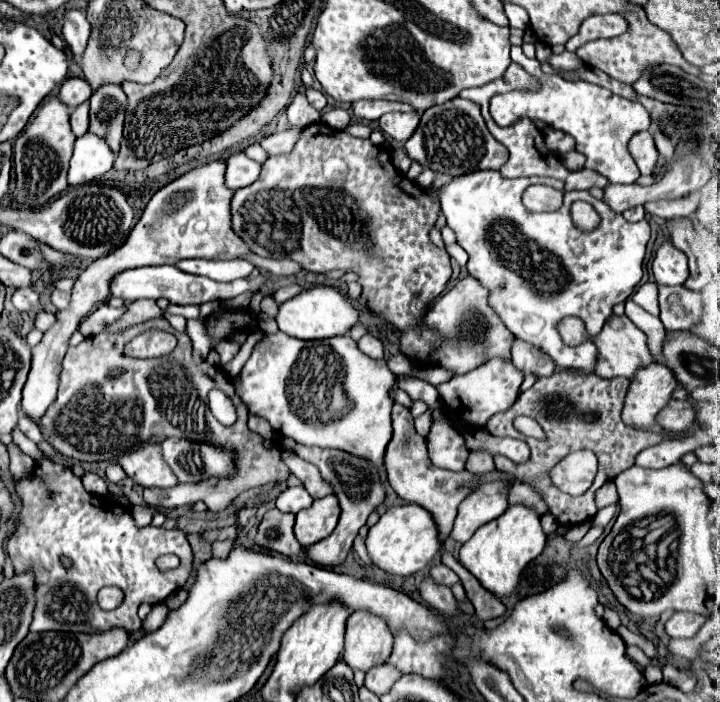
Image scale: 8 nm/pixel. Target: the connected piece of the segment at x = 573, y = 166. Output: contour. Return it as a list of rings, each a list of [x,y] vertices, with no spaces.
[[[568,152],[568,154],[560,156],[560,158],[568,166],[568,170],[580,170],[580,168],[584,168],[584,162],[586,162],[586,156],[580,154],[580,152]]]

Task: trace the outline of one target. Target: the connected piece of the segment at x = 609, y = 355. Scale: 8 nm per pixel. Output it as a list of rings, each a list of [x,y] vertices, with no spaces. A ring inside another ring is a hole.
[[[612,316],[602,332],[594,338],[596,340],[596,348],[598,348],[598,364],[596,364],[596,374],[602,378],[628,378],[632,380],[632,376],[636,374],[636,370],[646,368],[648,364],[654,362],[650,350],[648,350],[648,338],[646,334],[632,324],[626,316]]]

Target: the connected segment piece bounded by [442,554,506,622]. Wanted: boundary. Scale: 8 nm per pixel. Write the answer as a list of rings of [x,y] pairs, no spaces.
[[[442,554],[442,562],[460,576],[460,582],[462,582],[462,586],[466,590],[466,596],[474,604],[478,622],[486,622],[486,620],[492,620],[492,618],[500,618],[504,614],[504,610],[506,610],[504,604],[494,594],[486,592],[480,586],[480,582],[456,558],[452,558],[450,554]]]

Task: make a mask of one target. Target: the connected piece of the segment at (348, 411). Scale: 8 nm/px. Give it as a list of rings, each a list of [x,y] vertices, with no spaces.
[[[284,332],[264,334],[264,338],[254,346],[242,372],[232,378],[232,384],[248,412],[268,420],[276,432],[282,430],[282,436],[304,446],[338,448],[382,466],[386,444],[392,438],[390,410],[394,402],[388,396],[388,390],[396,384],[396,376],[388,370],[386,360],[368,358],[358,350],[352,338],[334,336],[328,340],[298,340]]]

